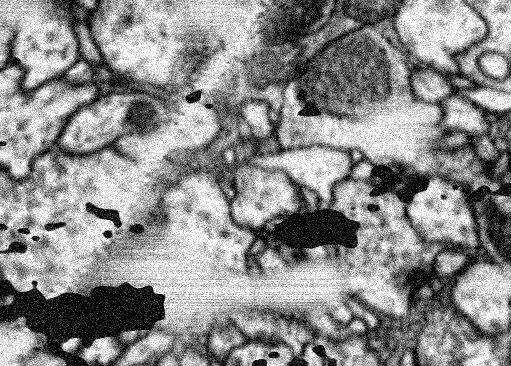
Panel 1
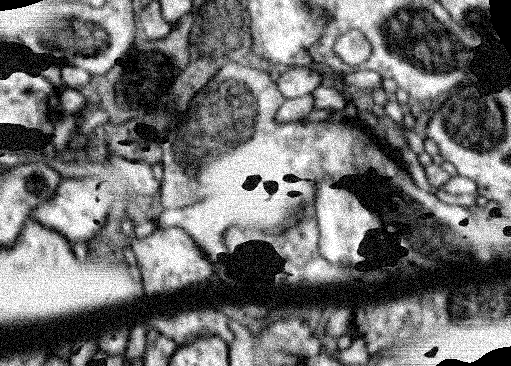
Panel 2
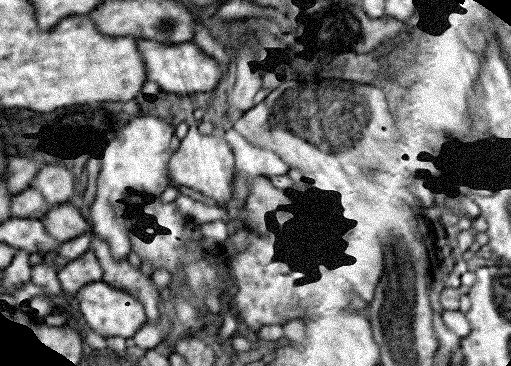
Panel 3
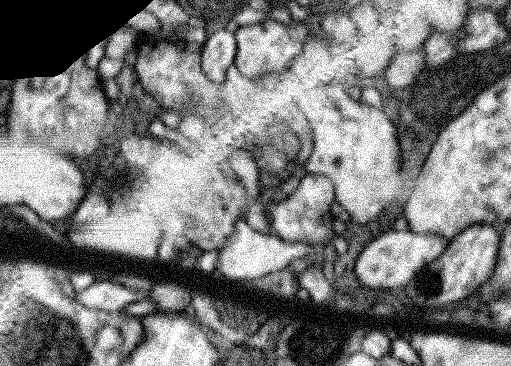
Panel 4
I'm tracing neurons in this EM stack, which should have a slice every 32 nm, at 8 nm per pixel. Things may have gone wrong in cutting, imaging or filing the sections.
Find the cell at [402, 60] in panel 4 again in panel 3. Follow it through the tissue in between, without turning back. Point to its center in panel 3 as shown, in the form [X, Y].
[59, 184]

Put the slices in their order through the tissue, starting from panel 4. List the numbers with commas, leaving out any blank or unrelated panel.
4, 1, 2, 3

